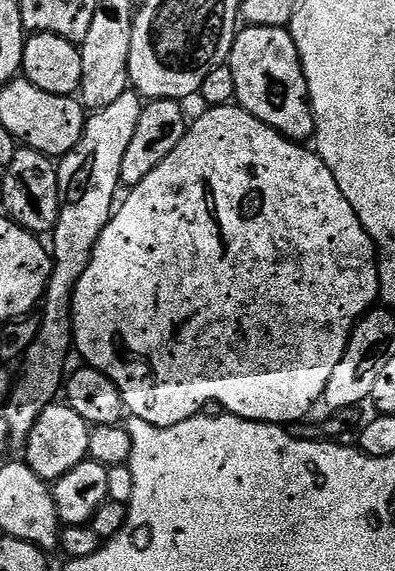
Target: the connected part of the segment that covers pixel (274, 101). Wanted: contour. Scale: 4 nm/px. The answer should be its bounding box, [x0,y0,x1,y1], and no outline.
[229,25,315,144]

